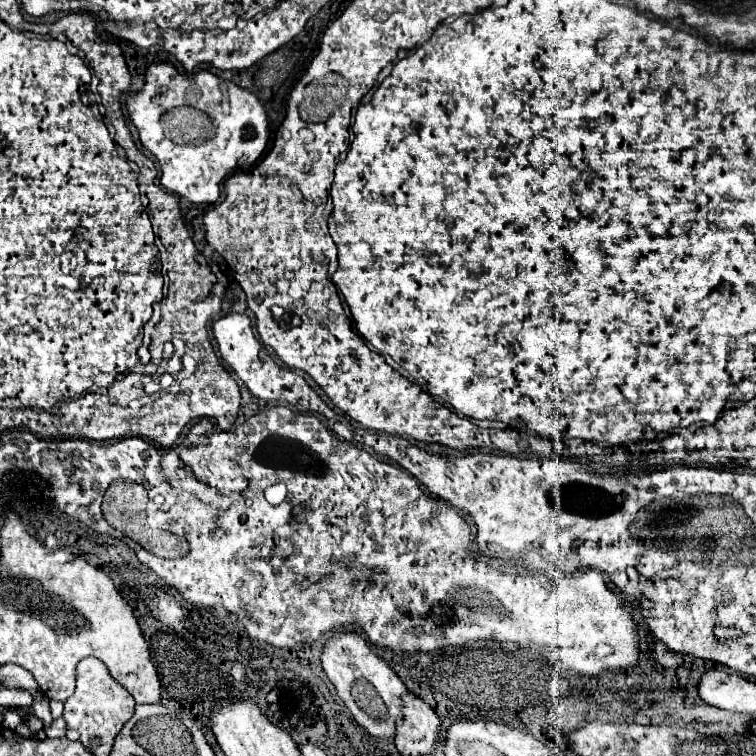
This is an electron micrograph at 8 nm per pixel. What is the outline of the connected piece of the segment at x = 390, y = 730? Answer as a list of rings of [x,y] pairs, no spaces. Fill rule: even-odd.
[[[340,632],[334,634],[322,650],[322,666],[326,676],[336,688],[336,694],[348,706],[354,720],[374,738],[380,740],[394,740],[396,736],[396,722],[402,720],[402,694],[406,686],[394,674],[388,664],[378,658],[368,642],[354,634],[354,632]]]

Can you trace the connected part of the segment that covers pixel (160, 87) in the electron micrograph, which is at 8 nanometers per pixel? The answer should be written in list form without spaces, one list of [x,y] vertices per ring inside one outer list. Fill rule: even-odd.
[[[167,62],[152,64],[146,70],[144,88],[138,94],[130,96],[126,104],[128,104],[130,120],[138,130],[140,144],[146,150],[150,150],[160,164],[160,170],[162,170],[160,184],[166,190],[188,198],[192,204],[214,204],[220,198],[218,188],[224,186],[222,180],[226,180],[234,170],[250,170],[268,144],[268,118],[266,118],[260,98],[252,94],[250,90],[240,88],[238,84],[230,80],[222,80],[220,76],[208,70],[200,70],[193,76],[191,73],[180,73]],[[178,106],[198,108],[206,116],[198,116],[198,118],[190,116],[188,124],[172,124],[172,108],[178,108]]]

